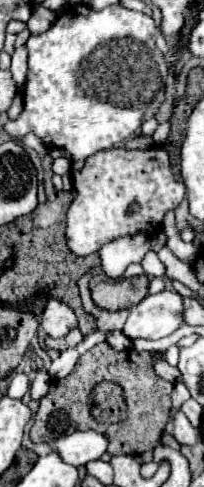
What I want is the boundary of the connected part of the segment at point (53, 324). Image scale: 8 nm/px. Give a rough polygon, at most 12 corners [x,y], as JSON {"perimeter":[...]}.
{"perimeter":[[50,298],[40,324],[62,338],[78,324],[68,304]]}

